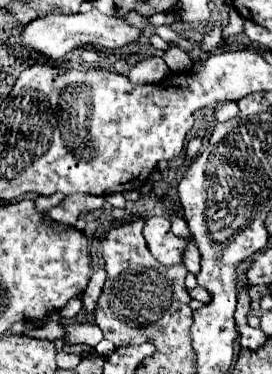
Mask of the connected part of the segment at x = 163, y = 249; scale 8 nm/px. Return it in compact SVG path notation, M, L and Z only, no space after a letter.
M146 216L144 218L144 238L148 242L148 248L152 256L164 264L182 264L182 250L186 246L186 240L176 238L170 230L170 220L162 216Z

